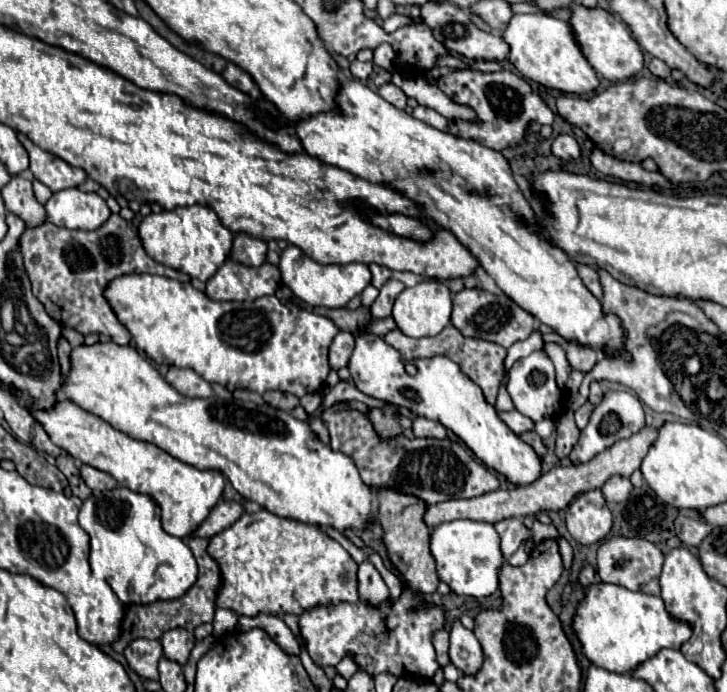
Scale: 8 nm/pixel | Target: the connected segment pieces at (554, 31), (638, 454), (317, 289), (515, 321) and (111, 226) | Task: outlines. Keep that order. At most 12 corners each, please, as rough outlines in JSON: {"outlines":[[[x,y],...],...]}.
{"outlines":[[[514,15],[510,63],[564,93],[598,77],[568,21]],[[658,427],[616,441],[584,465],[556,467],[534,483],[428,505],[446,521],[498,523],[560,511],[612,475],[630,477]],[[296,245],[282,283],[316,307],[346,307],[370,285],[364,263],[322,265]],[[454,293],[452,325],[464,337],[510,347],[534,317],[508,295]],[[120,215],[94,231],[44,221],[18,245],[62,327],[132,339],[104,297],[116,277],[190,281]]]}

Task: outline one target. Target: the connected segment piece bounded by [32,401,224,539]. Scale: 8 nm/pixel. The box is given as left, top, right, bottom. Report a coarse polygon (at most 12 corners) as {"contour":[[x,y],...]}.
{"contour":[[72,401],[32,411],[72,457],[160,505],[190,537],[222,497],[198,471]]}

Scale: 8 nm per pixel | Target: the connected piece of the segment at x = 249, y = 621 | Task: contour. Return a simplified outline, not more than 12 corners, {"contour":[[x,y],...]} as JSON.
{"contour":[[278,615],[240,617],[238,629],[264,629],[286,653],[300,653],[296,637]]}

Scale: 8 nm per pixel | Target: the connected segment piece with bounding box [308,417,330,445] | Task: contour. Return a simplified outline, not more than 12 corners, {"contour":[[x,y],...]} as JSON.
{"contour":[[310,417],[308,425],[322,443],[330,443],[328,427],[320,417]]}

